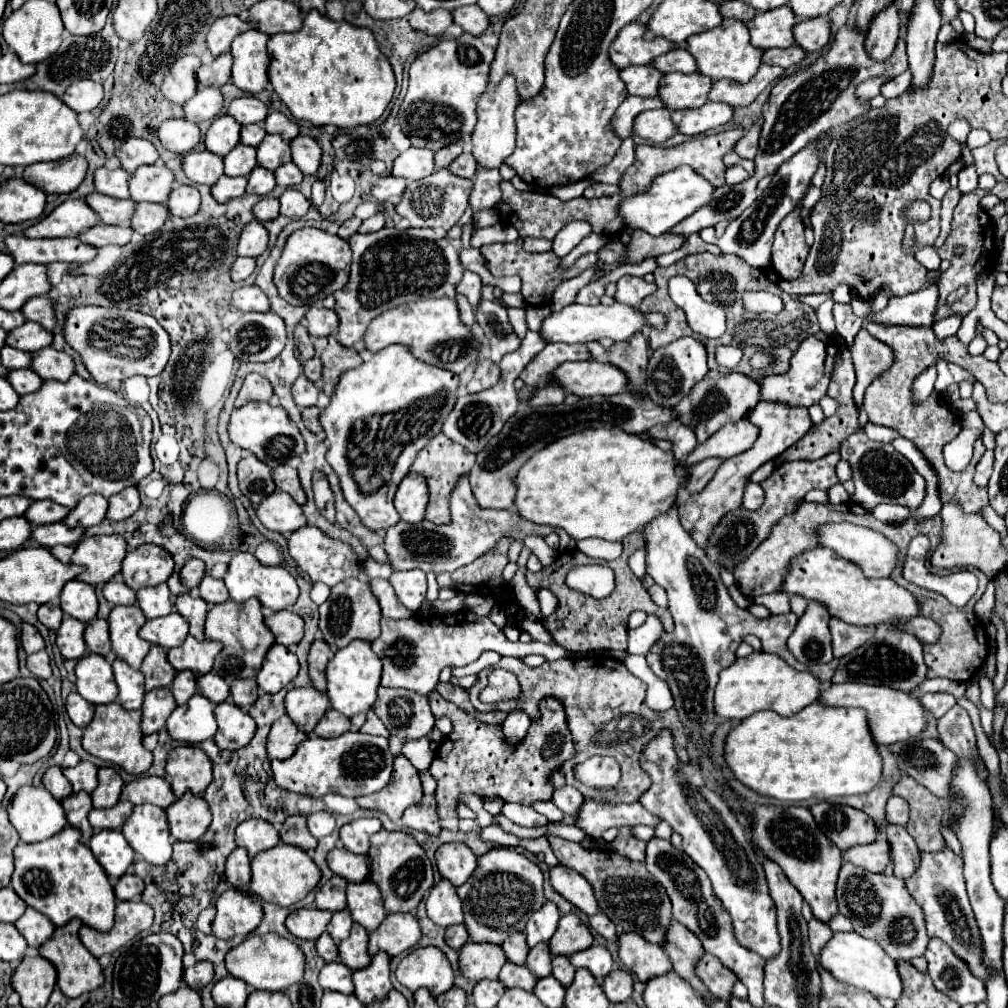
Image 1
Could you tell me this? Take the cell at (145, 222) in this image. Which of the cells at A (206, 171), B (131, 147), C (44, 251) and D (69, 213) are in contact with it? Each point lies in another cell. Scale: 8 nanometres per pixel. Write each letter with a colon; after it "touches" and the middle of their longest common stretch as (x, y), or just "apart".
A: apart
B: apart
C: apart
D: apart

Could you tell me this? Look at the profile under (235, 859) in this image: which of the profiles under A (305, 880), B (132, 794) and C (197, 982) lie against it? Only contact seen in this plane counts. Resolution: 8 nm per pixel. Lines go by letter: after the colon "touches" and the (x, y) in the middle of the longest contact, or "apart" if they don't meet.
A: touches (251, 873)
B: apart
C: apart

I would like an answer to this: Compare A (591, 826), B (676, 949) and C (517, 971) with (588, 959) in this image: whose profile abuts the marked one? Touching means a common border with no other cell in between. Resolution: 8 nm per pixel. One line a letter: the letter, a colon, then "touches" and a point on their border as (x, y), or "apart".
A: apart
B: apart
C: apart

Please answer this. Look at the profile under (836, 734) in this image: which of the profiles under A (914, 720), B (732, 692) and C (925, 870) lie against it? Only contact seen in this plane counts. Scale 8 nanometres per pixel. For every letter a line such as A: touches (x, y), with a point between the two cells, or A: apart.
A: touches (854, 707)
B: touches (777, 712)
C: apart

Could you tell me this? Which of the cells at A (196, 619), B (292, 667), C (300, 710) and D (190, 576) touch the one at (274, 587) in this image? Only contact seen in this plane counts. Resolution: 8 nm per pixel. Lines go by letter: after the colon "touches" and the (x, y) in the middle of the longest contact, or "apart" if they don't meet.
A: apart
B: apart
C: apart
D: apart

